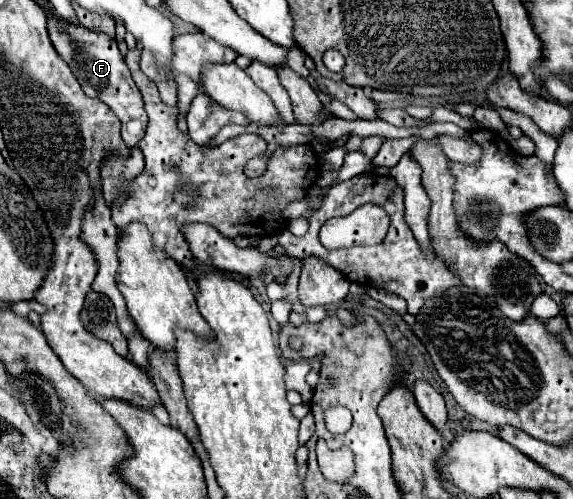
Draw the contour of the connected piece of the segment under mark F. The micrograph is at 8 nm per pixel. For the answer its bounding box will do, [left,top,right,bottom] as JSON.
[48,22,146,150]

